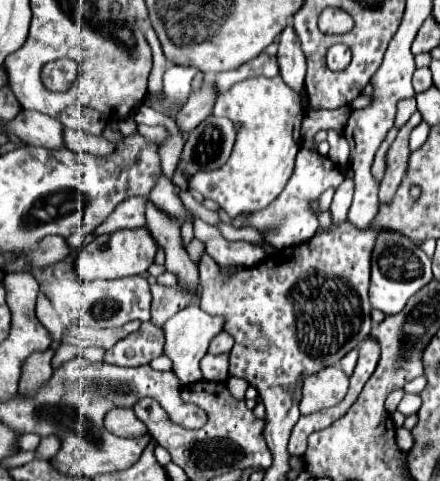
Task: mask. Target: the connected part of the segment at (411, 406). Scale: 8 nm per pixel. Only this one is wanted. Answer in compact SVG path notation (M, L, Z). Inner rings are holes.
M404 395L404 399L398 405L398 411L404 415L412 415L420 409L420 405L422 405L422 399L418 395Z

